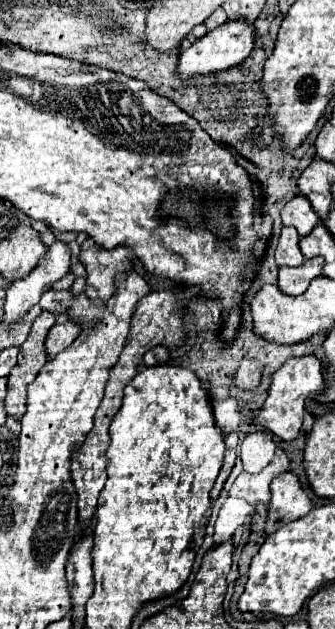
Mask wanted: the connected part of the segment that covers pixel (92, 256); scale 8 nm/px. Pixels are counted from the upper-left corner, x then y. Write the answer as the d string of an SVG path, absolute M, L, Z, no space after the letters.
M92 238L82 244L80 262L86 266L86 296L92 300L108 300L114 294L114 274L120 270L128 270L130 258L126 246L116 246L114 250L106 250L98 246Z

